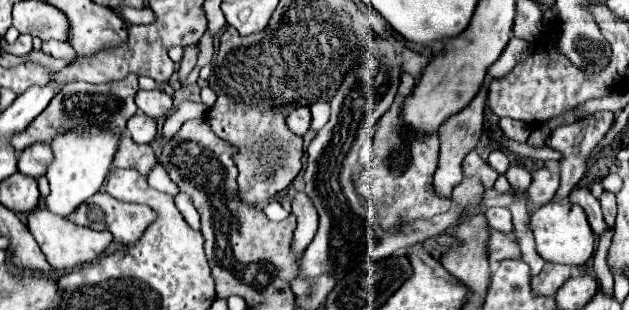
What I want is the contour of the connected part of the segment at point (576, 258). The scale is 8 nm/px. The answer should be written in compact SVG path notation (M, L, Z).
M548 202L530 214L530 226L536 240L536 252L546 262L558 264L586 264L594 254L596 234L592 232L584 210L572 202Z

